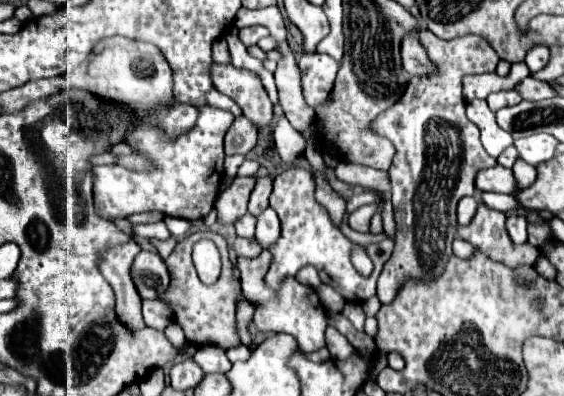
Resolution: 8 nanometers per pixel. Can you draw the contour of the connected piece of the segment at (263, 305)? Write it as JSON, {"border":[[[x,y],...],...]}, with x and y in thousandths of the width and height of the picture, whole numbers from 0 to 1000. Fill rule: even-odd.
{"border":[[[465,634],[457,649],[447,654],[429,654],[422,649],[422,684],[426,684],[426,710],[436,750],[454,765],[450,785],[450,821],[461,836],[486,836],[486,841],[511,841],[528,861],[528,876],[539,891],[564,886],[574,876],[574,836],[578,836],[578,790],[574,775],[564,760],[564,745],[557,730],[532,720],[521,699],[507,699],[500,710],[500,730],[486,740],[475,720],[468,720],[468,694],[479,669],[479,639]]]}

